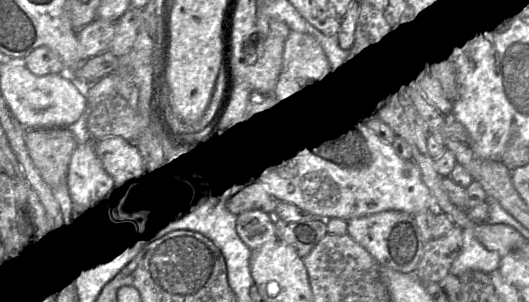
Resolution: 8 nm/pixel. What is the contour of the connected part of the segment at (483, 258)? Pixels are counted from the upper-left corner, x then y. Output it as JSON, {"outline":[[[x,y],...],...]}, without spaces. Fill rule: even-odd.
{"outline":[[[462,230],[462,250],[450,267],[450,273],[459,277],[466,271],[475,270],[490,274],[498,269],[501,257],[490,251],[475,237],[473,230]]]}

